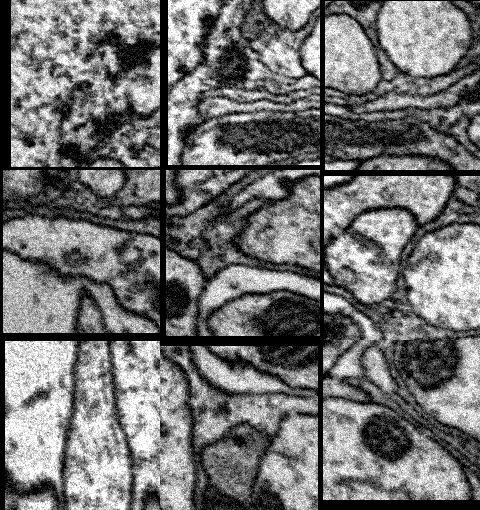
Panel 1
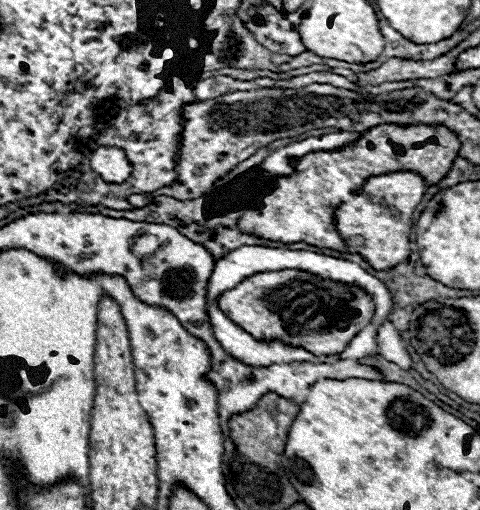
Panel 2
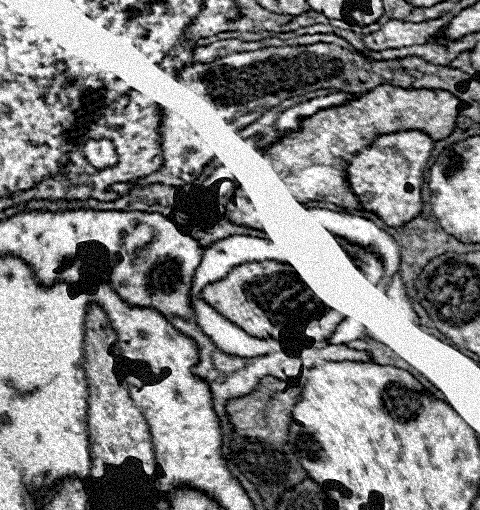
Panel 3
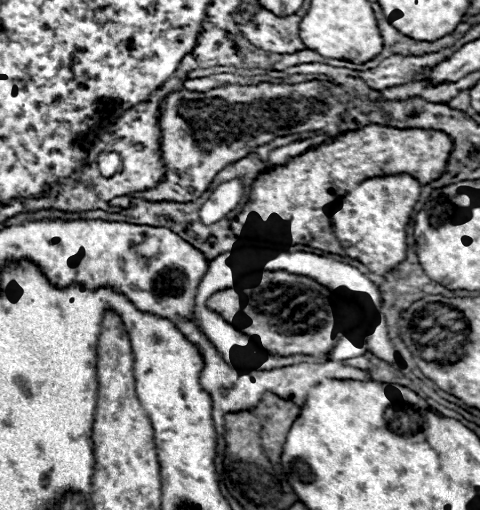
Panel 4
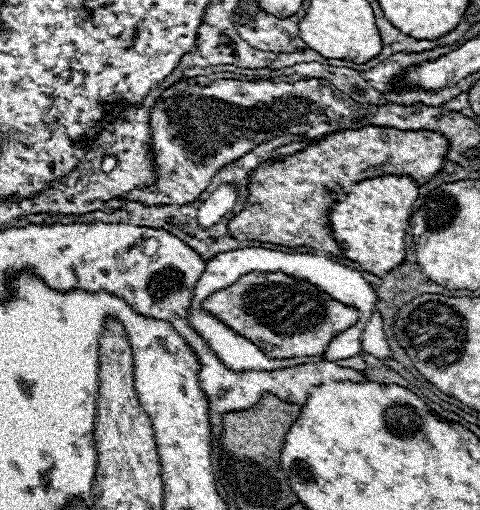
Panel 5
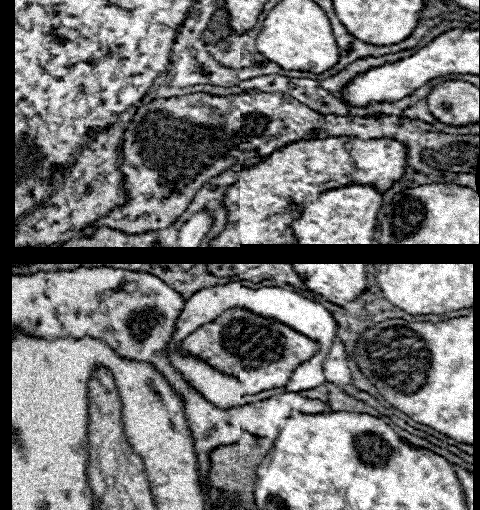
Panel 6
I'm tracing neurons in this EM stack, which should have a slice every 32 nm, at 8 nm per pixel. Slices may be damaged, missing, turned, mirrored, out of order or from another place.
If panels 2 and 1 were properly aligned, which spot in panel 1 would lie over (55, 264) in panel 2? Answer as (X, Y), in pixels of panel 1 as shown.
(39, 271)

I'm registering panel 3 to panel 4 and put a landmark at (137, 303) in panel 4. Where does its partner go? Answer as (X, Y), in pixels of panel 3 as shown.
(124, 301)

